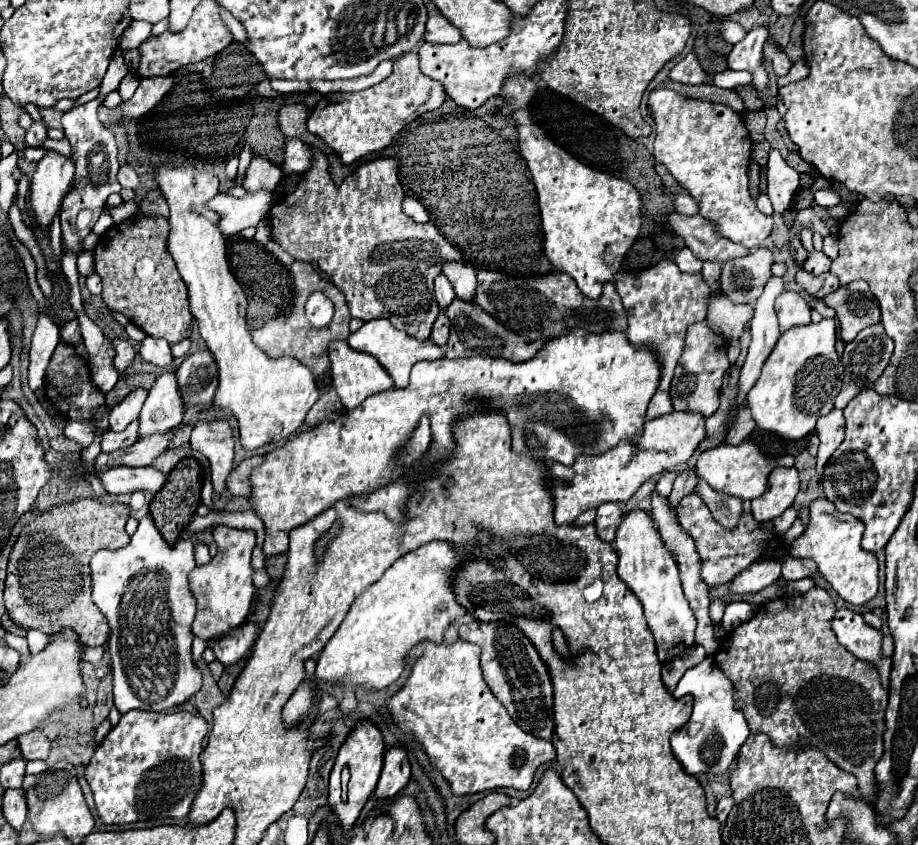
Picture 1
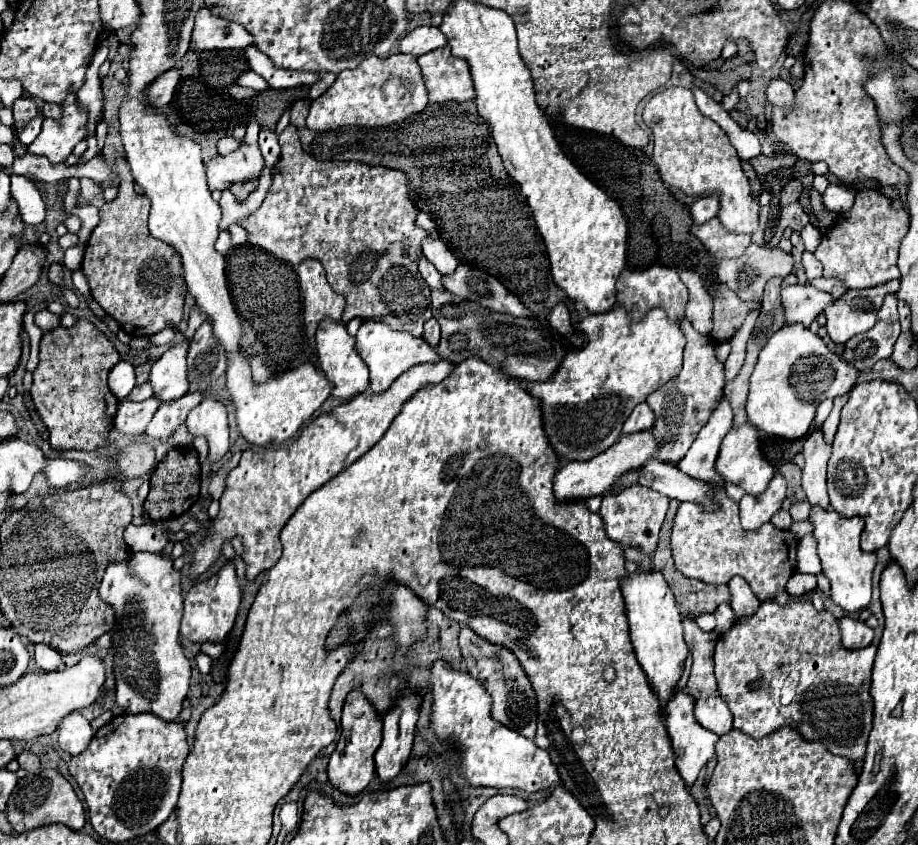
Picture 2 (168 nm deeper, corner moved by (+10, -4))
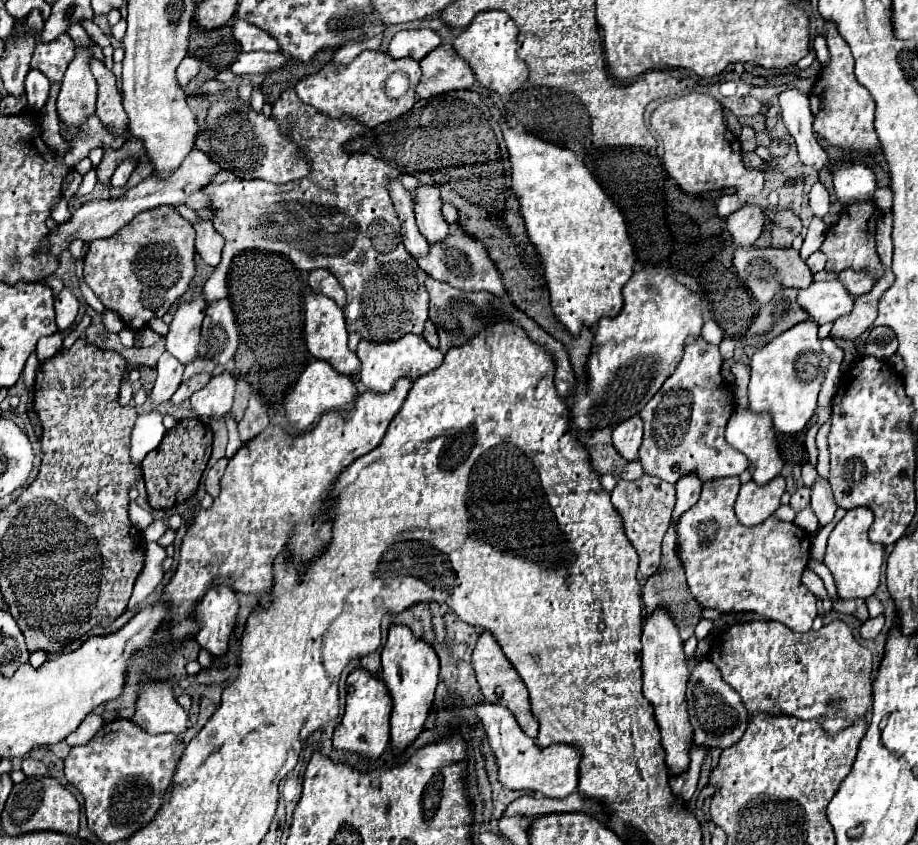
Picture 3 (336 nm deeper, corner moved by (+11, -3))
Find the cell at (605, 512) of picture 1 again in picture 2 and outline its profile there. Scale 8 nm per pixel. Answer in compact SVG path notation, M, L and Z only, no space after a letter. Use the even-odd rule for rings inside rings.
M632 485L618 495L604 495L598 513L604 521L604 531L612 541L622 545L638 545L646 553L654 553L668 503L670 499L662 493L654 493L654 489L646 489L642 485Z

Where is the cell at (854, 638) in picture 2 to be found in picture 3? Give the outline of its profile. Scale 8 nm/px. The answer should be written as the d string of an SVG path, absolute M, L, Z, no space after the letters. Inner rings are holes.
M883 616L869 618L867 622L861 624L861 638L865 638L865 640L873 640L873 638L883 630L883 624L885 624L885 618L883 618Z

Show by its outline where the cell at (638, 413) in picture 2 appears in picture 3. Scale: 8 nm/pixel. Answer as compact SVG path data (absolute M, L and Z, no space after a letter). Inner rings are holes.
M639 416L627 418L625 422L621 422L613 430L613 446L629 462L639 460L637 452L639 452L639 446L641 446L641 438L643 438L643 424L641 424Z

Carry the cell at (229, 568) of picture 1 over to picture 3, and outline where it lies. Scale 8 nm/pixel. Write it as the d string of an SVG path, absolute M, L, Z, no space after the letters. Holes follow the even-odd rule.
M215 586L213 592L207 592L195 610L197 622L201 626L195 638L201 648L205 648L211 656L227 654L231 634L237 626L237 614L239 602L231 588Z

